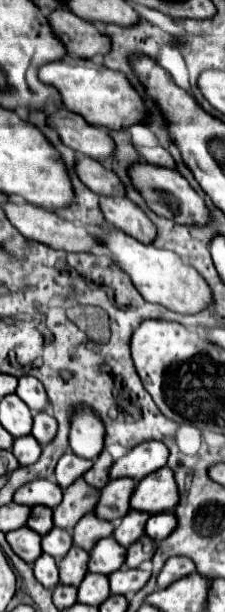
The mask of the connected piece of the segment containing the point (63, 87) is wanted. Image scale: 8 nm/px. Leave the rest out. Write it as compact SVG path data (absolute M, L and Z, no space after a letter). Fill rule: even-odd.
M64 55L58 61L46 63L40 67L38 77L42 83L54 87L66 109L82 115L88 123L102 125L106 129L126 129L134 123L140 123L146 117L144 103L140 95L132 89L128 79L122 73L110 71L94 59L80 59L74 55Z

